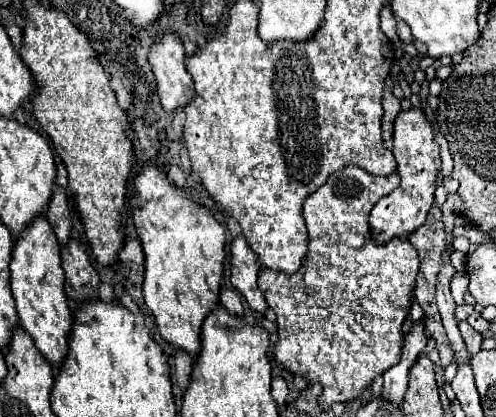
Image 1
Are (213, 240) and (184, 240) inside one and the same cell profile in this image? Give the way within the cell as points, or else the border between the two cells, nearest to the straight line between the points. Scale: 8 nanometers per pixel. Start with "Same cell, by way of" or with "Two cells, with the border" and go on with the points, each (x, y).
Same cell, by way of (199, 232)

